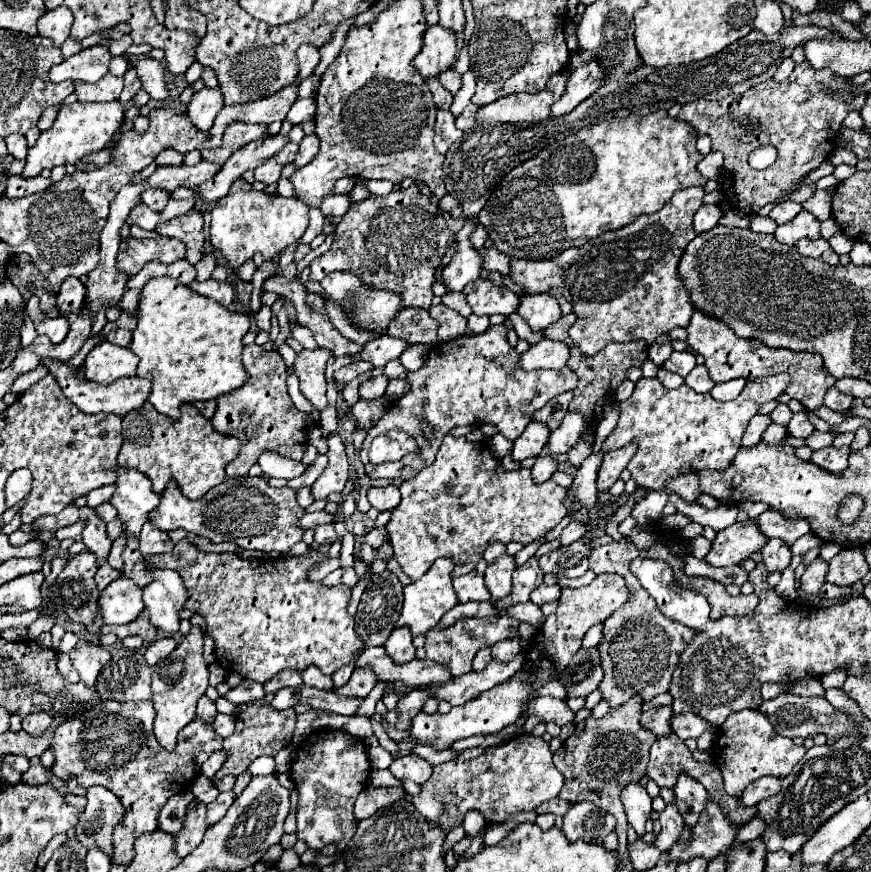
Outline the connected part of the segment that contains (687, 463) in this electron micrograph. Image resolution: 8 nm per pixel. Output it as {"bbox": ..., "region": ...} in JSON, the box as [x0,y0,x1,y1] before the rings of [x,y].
{"bbox":[602,374,788,490],"region":[[[774,374],[766,378],[748,380],[742,394],[734,402],[716,402],[710,394],[698,394],[686,384],[682,384],[676,390],[664,388],[657,378],[641,378],[635,386],[632,398],[624,400],[620,404],[620,420],[614,432],[606,438],[602,448],[608,452],[614,446],[624,446],[632,440],[638,442],[638,456],[630,460],[630,472],[632,478],[638,482],[638,486],[644,486],[648,490],[664,490],[668,478],[676,478],[684,472],[696,472],[696,470],[724,470],[728,464],[732,464],[742,436],[748,428],[750,418],[758,412],[758,408],[770,400],[776,400],[780,394],[786,392],[788,386],[788,374]]]}

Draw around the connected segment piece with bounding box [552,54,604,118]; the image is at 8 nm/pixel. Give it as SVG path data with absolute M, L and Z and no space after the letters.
M584 54L572 56L570 60L570 78L566 84L564 96L552 104L552 116L564 116L572 112L580 102L594 94L604 84L604 68L596 62L588 62Z

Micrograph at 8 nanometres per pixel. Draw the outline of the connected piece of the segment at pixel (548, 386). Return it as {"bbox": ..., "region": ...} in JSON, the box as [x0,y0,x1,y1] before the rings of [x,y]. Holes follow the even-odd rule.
{"bbox":[360,324,578,478],"region":[[[504,324],[488,326],[488,330],[480,336],[460,336],[456,340],[435,344],[430,349],[424,366],[408,374],[412,390],[400,400],[392,402],[388,414],[384,414],[378,424],[368,430],[368,436],[360,450],[366,474],[370,478],[413,478],[422,468],[434,462],[442,438],[454,426],[480,426],[490,422],[498,426],[498,430],[508,440],[514,442],[532,422],[536,410],[540,410],[558,394],[574,390],[578,384],[578,376],[568,366],[560,370],[526,372],[516,364],[516,360],[520,360],[520,354],[508,344],[508,328]],[[422,420],[426,420],[434,428],[434,440],[430,444],[422,436]],[[392,428],[408,432],[416,440],[419,450],[404,456],[400,461],[372,464],[368,460],[368,448],[372,440]]]}

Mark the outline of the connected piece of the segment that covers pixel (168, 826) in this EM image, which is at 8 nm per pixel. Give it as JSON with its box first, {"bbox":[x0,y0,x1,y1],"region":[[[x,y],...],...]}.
{"bbox":[160,790,194,834],"region":[[[190,790],[172,796],[172,798],[164,804],[164,808],[162,808],[162,812],[160,812],[160,828],[162,828],[164,832],[170,832],[170,834],[178,832],[178,828],[180,828],[182,822],[184,822],[184,816],[186,816],[186,812],[188,812],[188,804],[190,804],[190,802],[194,802],[194,794],[192,794]]]}

